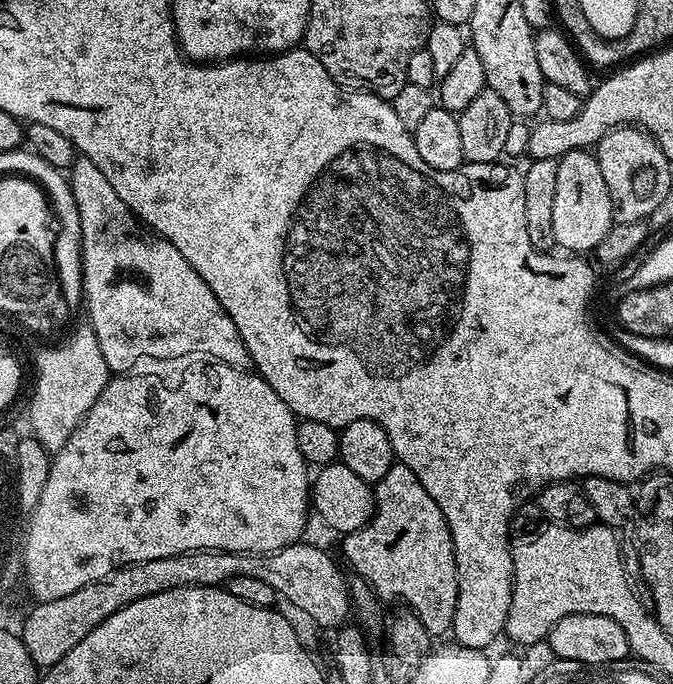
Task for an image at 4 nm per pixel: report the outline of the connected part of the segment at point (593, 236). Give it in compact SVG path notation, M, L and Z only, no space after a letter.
M591 151L567 152L556 161L558 186L554 189L554 238L565 253L588 254L606 238L612 229L612 203L610 190L602 179L602 166L598 166Z

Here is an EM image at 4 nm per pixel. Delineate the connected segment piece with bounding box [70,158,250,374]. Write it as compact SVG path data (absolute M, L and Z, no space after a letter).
M83 158L73 160L70 169L70 183L72 193L74 194L74 202L78 206L78 218L82 222L82 238L84 239L84 295L88 299L88 323L98 338L98 350L102 350L102 358L106 358L108 369L113 373L123 374L135 369L139 365L136 363L143 356L164 360L166 358L188 356L191 352L197 352L198 355L204 356L200 358L207 358L212 362L228 364L232 368L247 369L250 361L248 351L246 350L246 342L242 342L242 334L238 334L238 326L234 326L230 314L226 314L226 310L220 305L218 298L214 298L214 290L210 290L210 286L206 286L206 282L202 282L198 270L194 270L194 266L190 266L190 262L186 262L186 258L182 258L182 254L178 254L178 250L169 240L153 238L151 235L148 235L149 237L131 236L128 233L132 228L132 223L134 223L134 217L122 202L122 198L118 198L118 194L114 194L114 186L110 186L109 180L106 179L106 174L102 174L102 170L98 170L98 166L94 166L94 162Z

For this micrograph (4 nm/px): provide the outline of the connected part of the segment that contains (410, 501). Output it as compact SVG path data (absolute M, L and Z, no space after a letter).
M393 462L390 470L374 486L376 512L366 526L347 533L344 540L344 556L348 559L347 567L354 570L355 575L363 579L381 601L401 600L407 611L413 612L428 631L428 635L439 638L452 627L452 619L456 613L458 598L458 578L456 577L456 559L454 558L454 542L450 538L450 530L446 526L446 518L442 518L442 510L438 510L438 502L426 494L426 486L418 482L414 470L399 462Z

